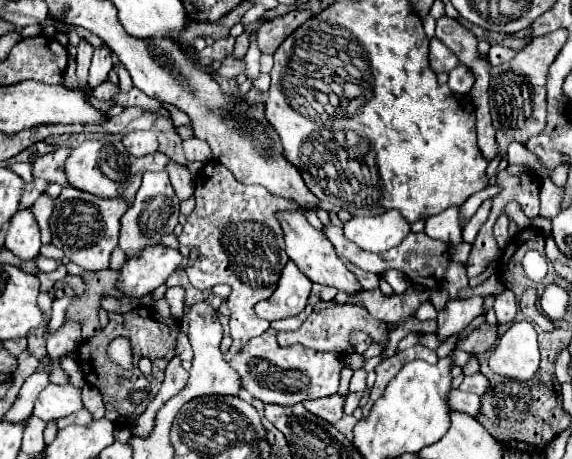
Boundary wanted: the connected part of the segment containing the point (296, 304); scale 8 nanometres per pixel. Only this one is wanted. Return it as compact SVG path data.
M288 261L282 269L282 277L278 281L276 291L270 299L256 303L254 313L266 321L298 315L306 307L310 289L312 281L308 281L308 277L304 277L304 273L296 269L294 261Z

